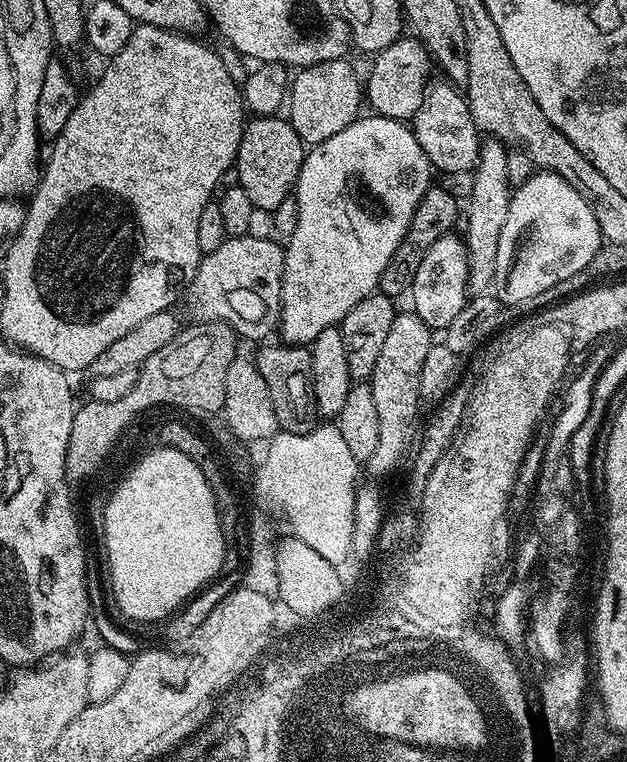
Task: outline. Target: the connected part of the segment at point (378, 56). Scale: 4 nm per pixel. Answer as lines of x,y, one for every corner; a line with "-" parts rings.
411,39
395,40
386,50
375,53
368,82
366,78
366,100
372,103
371,111
377,116
393,116
395,120
408,122
425,102
428,71
433,71
434,64
419,39

